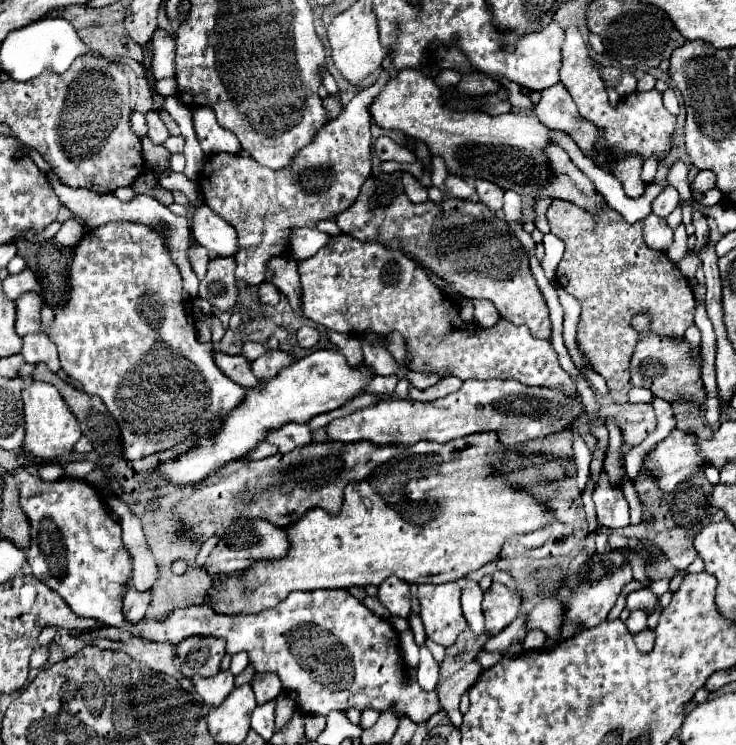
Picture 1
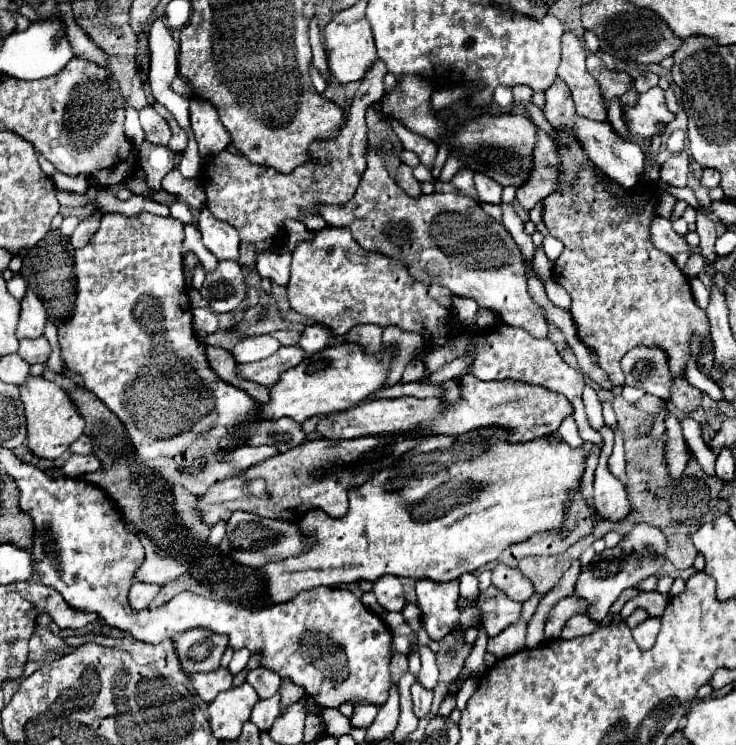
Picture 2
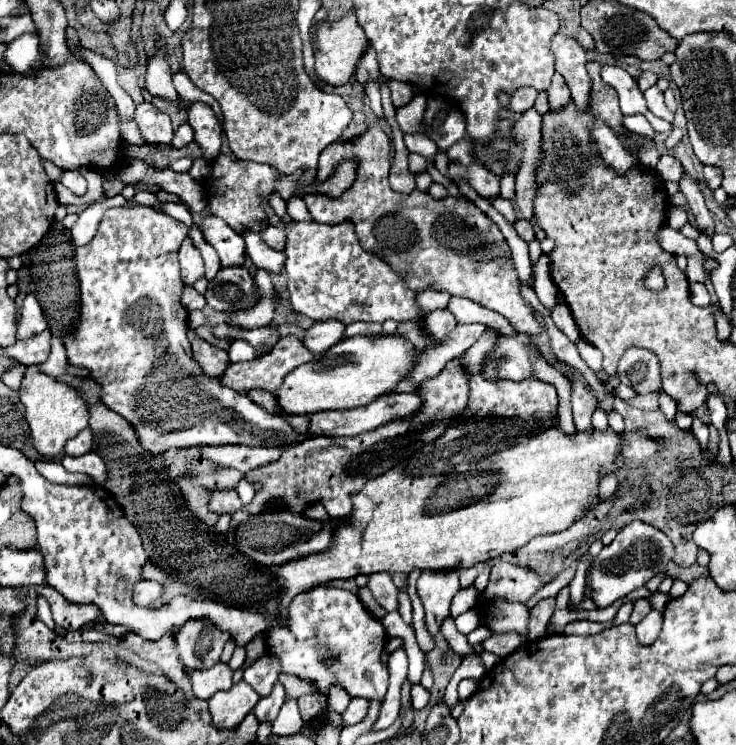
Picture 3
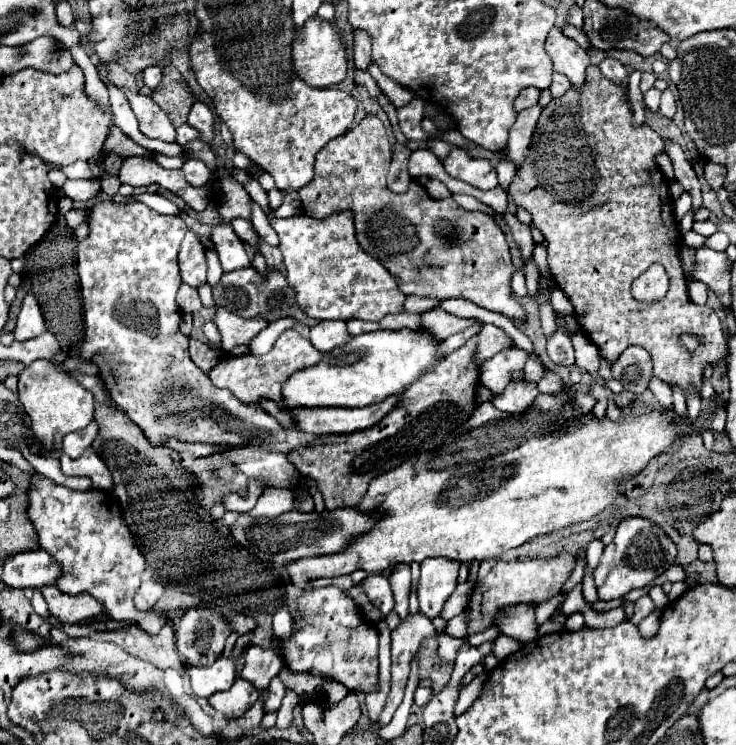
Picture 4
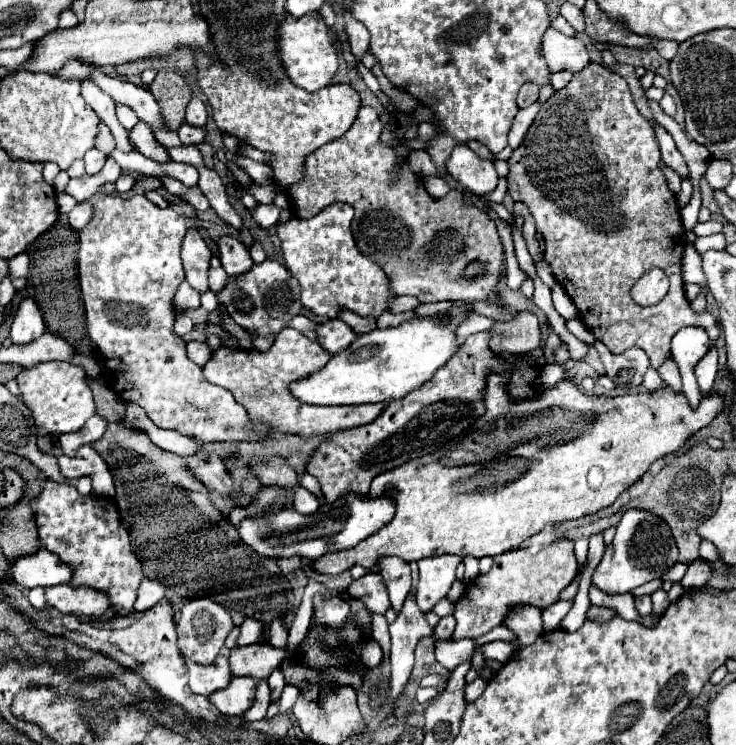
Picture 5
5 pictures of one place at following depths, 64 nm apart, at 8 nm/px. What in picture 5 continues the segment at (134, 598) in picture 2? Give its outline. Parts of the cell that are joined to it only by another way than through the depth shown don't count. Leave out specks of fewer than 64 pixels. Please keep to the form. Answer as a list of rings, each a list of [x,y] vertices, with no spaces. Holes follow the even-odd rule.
[[[144,578],[140,588],[138,588],[138,598],[136,598],[136,612],[146,612],[150,610],[154,604],[158,604],[166,594],[166,588],[162,584],[158,584],[156,580]]]

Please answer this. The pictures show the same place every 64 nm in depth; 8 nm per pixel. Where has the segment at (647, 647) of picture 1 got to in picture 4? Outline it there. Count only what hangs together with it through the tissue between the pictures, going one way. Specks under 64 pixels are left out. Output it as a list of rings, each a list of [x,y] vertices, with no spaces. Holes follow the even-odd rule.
[[[654,610],[650,616],[646,616],[638,624],[638,630],[640,630],[642,638],[654,638],[658,634],[658,628],[660,628],[660,610]]]

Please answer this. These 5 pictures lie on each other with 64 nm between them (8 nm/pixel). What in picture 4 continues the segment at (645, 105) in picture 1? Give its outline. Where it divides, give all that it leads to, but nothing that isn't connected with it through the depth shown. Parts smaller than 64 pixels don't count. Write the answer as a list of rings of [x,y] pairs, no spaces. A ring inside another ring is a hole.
[[[554,28],[546,40],[546,52],[554,62],[554,72],[566,74],[572,80],[572,86],[580,90],[584,86],[586,68],[590,64],[586,50]],[[650,88],[648,92],[644,92],[644,104],[656,114],[660,114],[660,94],[662,92],[656,90],[656,88]]]

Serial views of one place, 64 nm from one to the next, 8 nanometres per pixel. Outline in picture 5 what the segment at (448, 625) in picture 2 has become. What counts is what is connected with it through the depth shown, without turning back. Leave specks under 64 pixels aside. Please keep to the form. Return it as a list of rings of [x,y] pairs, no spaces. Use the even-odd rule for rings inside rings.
[[[438,556],[420,560],[420,584],[416,592],[416,604],[422,612],[432,612],[438,600],[446,598],[456,580],[456,566],[460,556]]]

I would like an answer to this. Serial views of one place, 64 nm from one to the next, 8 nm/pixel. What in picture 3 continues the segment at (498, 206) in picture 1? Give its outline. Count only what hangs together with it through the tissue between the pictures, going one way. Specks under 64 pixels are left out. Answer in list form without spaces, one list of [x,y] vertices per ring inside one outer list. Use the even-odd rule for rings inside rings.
[[[450,164],[448,166],[448,176],[464,176],[470,186],[482,196],[482,198],[498,198],[500,196],[500,180],[494,176],[490,170],[486,170],[482,164],[470,164],[470,166],[460,166],[460,164]]]

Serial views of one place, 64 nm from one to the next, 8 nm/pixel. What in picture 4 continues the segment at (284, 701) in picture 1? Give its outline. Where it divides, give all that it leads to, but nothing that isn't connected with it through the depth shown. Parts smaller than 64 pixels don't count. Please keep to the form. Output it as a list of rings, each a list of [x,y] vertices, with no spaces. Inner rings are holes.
[[[284,668],[278,678],[284,682],[286,690],[292,690],[300,698],[310,698],[310,694],[318,692],[322,686],[322,678],[314,678],[312,674],[294,674],[288,668]]]

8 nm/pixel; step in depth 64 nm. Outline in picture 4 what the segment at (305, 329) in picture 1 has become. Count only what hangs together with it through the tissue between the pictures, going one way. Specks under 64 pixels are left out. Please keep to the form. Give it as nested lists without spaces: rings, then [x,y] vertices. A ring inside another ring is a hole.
[[[344,320],[318,322],[310,330],[310,342],[320,352],[330,352],[332,348],[338,348],[338,346],[346,344],[346,340],[350,340],[350,334],[346,330],[346,322]]]

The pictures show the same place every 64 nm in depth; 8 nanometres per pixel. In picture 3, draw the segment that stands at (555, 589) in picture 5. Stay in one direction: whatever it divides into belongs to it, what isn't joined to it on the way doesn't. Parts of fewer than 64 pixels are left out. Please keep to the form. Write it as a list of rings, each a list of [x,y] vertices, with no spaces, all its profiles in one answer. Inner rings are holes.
[[[496,562],[492,566],[490,584],[482,592],[478,610],[480,610],[480,614],[484,614],[484,606],[486,606],[484,600],[488,602],[492,598],[504,598],[508,602],[526,602],[542,586],[544,586],[542,574],[536,574],[528,568],[514,566],[514,564],[508,564],[508,562]]]

